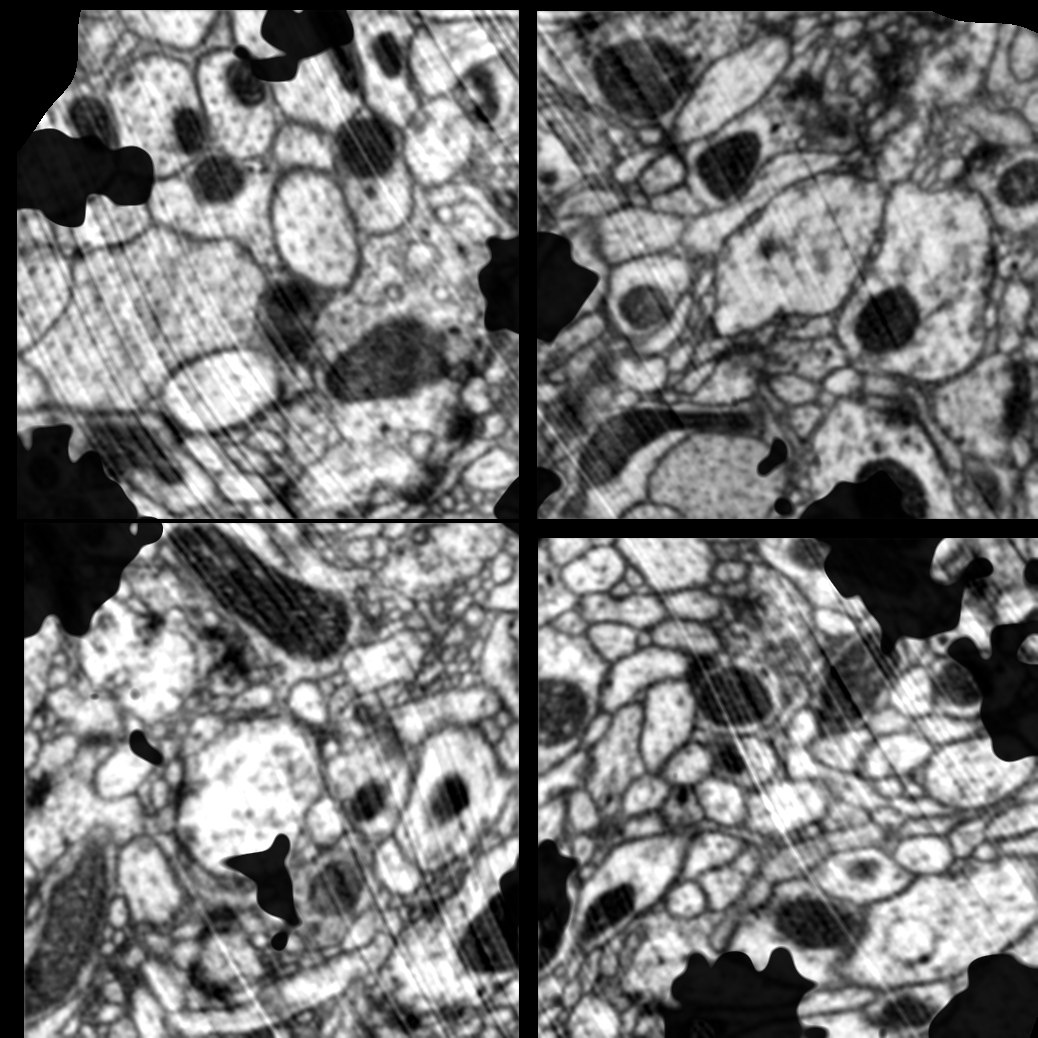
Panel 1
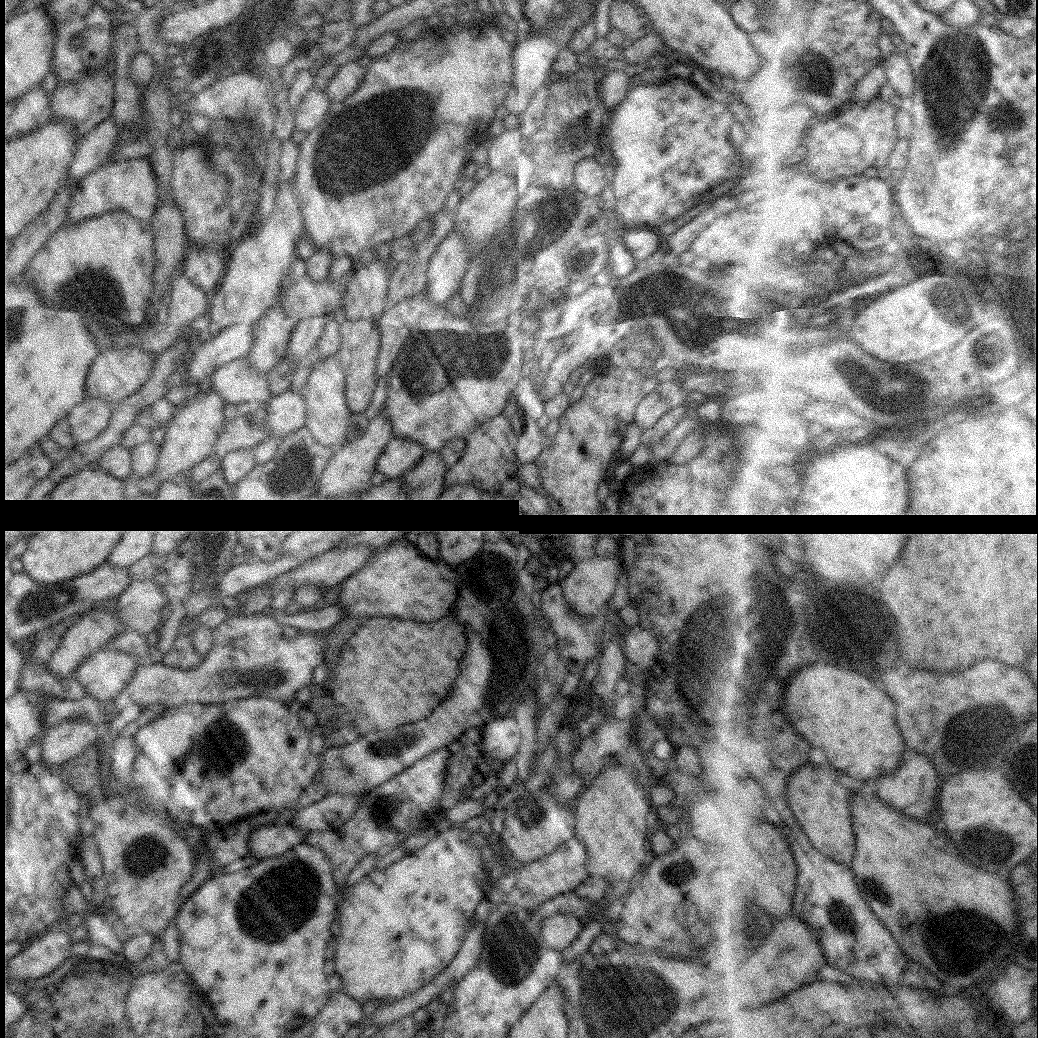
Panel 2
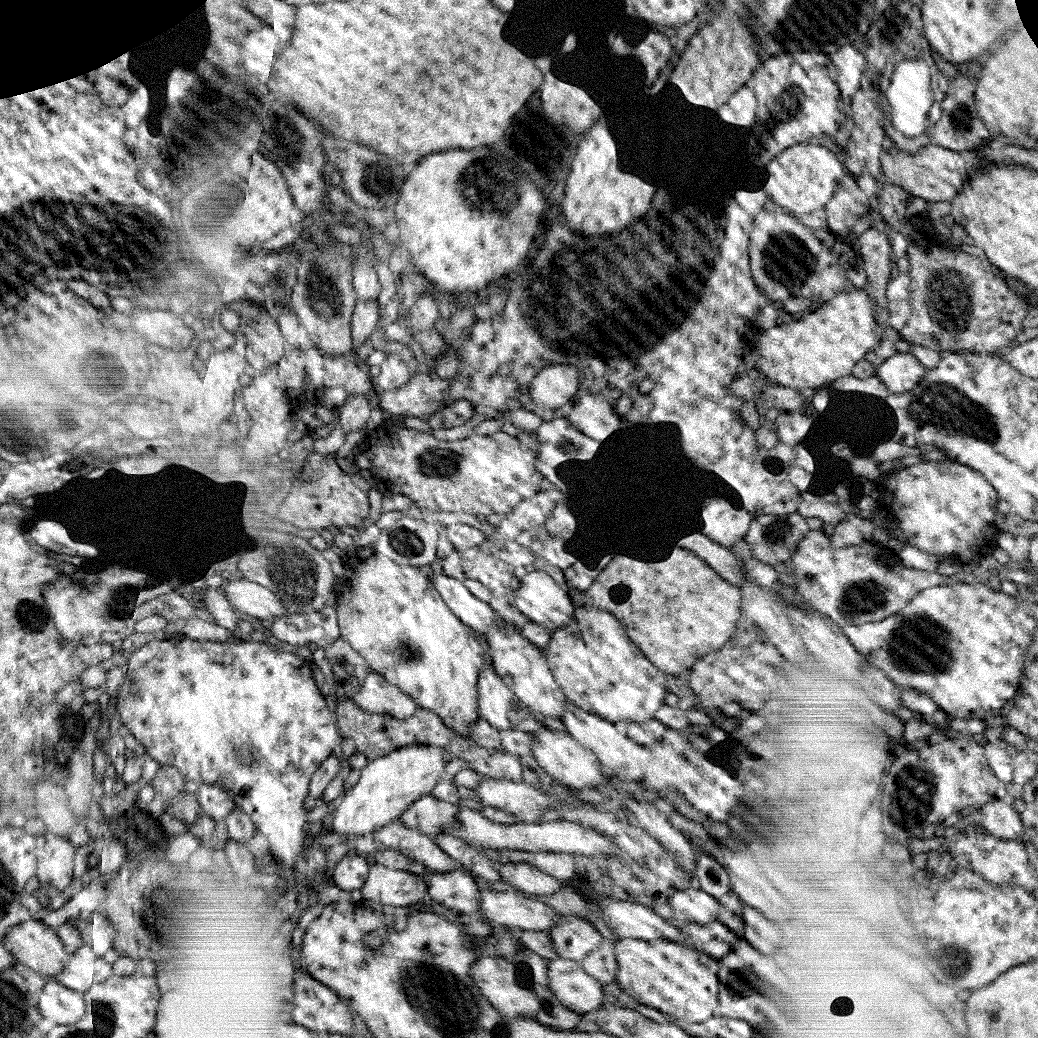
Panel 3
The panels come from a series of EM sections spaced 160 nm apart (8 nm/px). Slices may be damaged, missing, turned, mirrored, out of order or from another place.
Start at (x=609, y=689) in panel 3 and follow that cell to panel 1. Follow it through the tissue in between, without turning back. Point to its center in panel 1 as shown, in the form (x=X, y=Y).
(x=658, y=544)

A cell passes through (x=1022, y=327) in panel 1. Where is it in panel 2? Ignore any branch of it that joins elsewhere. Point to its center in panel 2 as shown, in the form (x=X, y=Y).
(x=158, y=1006)

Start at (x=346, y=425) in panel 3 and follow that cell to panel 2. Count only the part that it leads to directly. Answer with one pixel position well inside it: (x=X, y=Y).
(x=650, y=408)

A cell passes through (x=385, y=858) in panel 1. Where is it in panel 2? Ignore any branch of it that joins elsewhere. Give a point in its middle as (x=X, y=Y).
(x=514, y=151)

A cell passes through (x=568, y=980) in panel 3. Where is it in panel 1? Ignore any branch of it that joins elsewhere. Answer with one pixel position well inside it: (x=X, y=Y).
(x=930, y=856)

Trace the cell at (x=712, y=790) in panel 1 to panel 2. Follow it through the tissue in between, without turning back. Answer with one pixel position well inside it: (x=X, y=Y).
(x=240, y=381)

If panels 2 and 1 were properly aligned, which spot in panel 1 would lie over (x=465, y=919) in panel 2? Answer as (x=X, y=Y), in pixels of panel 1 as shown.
(x=758, y=221)

